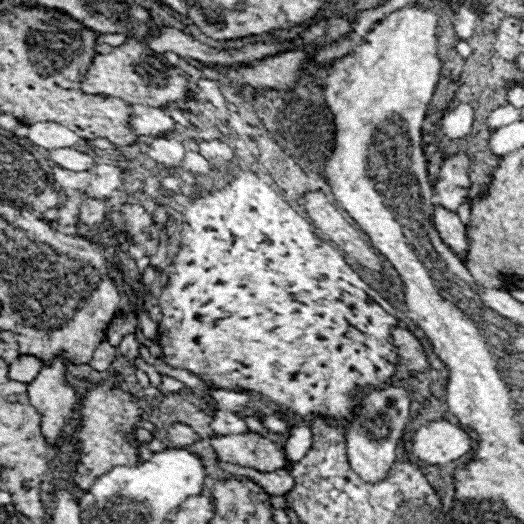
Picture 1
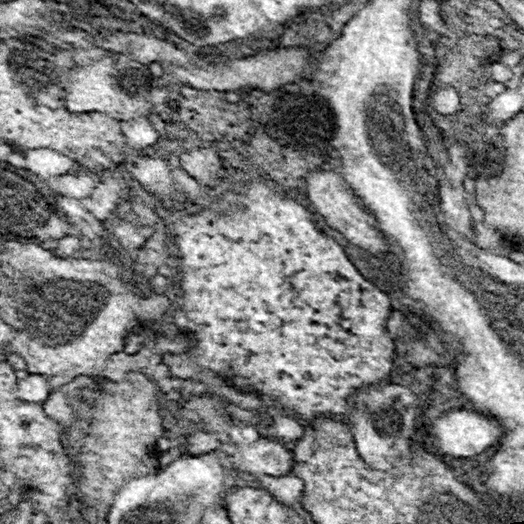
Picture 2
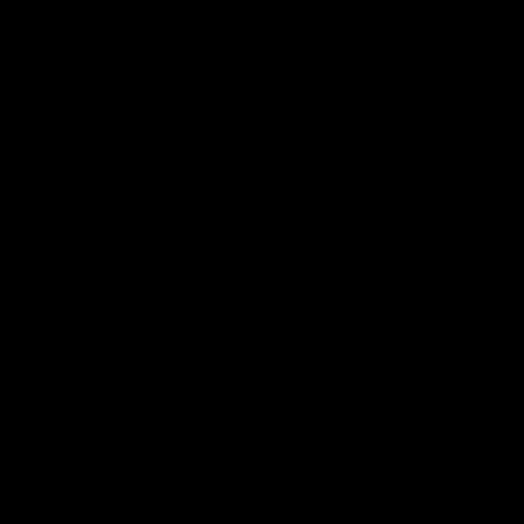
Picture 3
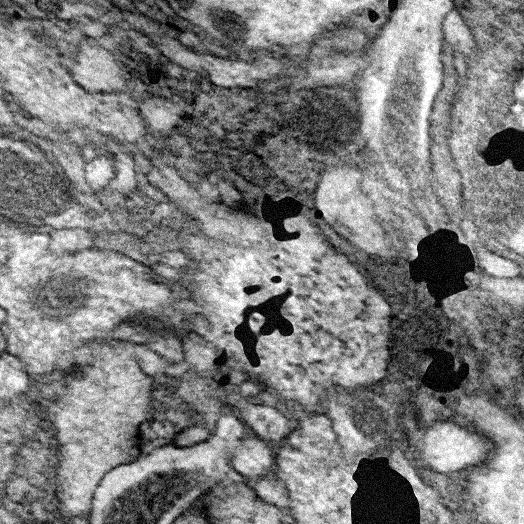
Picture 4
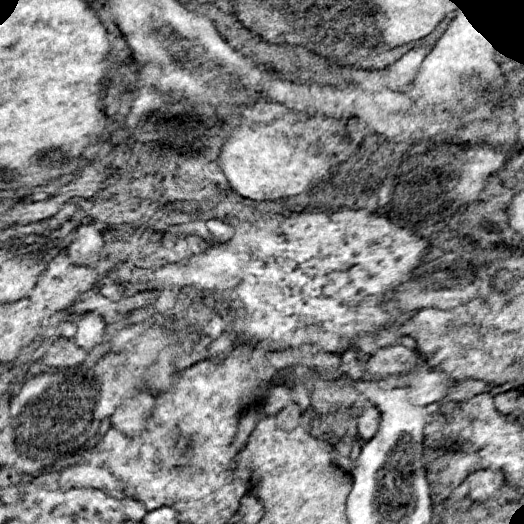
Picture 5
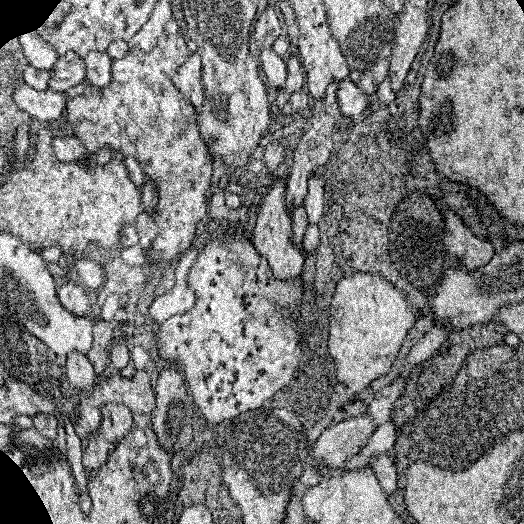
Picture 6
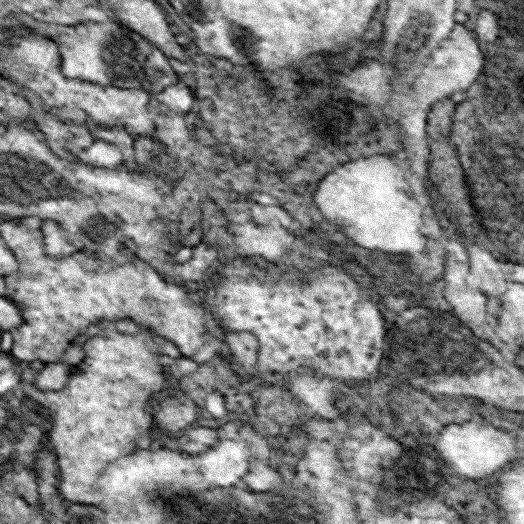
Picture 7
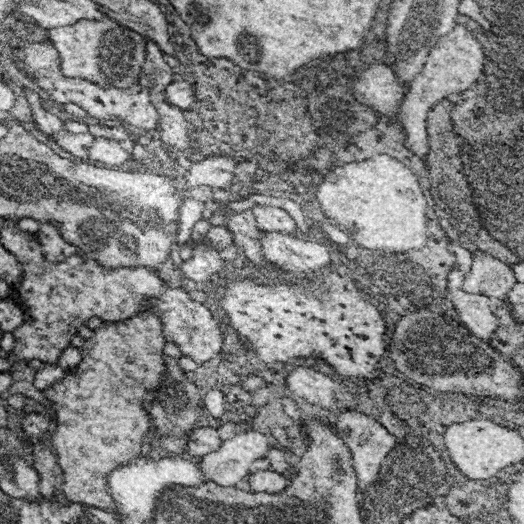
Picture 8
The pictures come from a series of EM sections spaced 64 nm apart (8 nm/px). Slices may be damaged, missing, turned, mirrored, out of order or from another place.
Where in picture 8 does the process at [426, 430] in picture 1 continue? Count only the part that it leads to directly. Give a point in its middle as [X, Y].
[480, 448]

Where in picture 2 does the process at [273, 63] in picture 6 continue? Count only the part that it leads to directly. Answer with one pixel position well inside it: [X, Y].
[79, 187]

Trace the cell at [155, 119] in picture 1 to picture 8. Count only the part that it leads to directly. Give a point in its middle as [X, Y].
[179, 94]

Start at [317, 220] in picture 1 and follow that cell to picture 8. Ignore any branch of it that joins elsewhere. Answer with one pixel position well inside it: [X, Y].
[379, 202]

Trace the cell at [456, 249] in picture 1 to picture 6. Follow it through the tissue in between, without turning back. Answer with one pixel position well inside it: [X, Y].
[339, 442]

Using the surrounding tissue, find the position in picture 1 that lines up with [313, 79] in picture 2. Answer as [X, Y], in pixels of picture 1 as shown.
[328, 87]

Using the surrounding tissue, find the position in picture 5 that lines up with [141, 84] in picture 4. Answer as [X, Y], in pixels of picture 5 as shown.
[53, 250]

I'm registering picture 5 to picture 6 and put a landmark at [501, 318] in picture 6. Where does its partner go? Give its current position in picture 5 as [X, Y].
[209, 26]

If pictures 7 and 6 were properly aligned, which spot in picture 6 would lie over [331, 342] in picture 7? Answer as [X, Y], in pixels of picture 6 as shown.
[222, 370]

